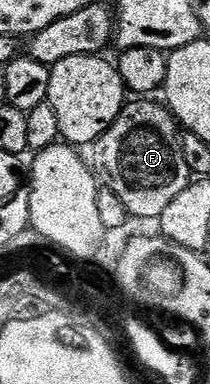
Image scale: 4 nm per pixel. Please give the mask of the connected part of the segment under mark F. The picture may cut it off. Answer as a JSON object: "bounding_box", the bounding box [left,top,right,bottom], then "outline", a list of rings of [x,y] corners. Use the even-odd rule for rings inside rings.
{"bounding_box":[93,97,193,220],"outline":[[[139,97],[128,102],[123,112],[109,125],[107,132],[93,144],[93,170],[102,186],[125,205],[128,216],[158,220],[161,213],[192,182],[193,176],[185,161],[181,128],[174,115],[162,102]]]}

